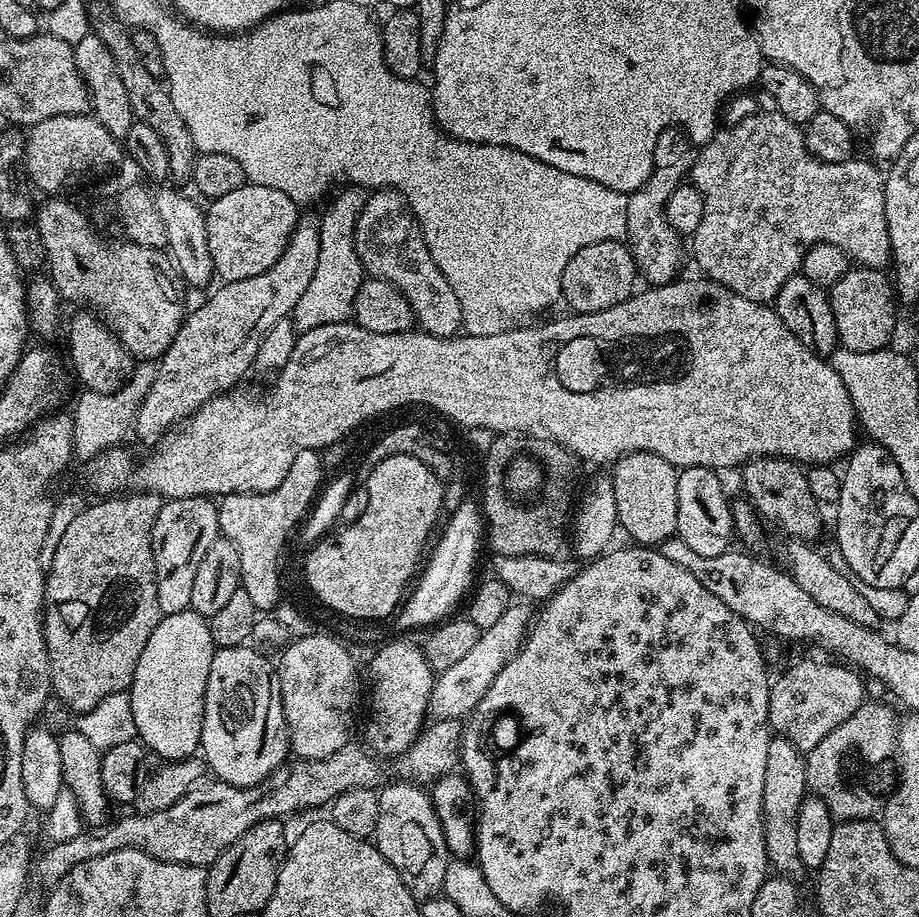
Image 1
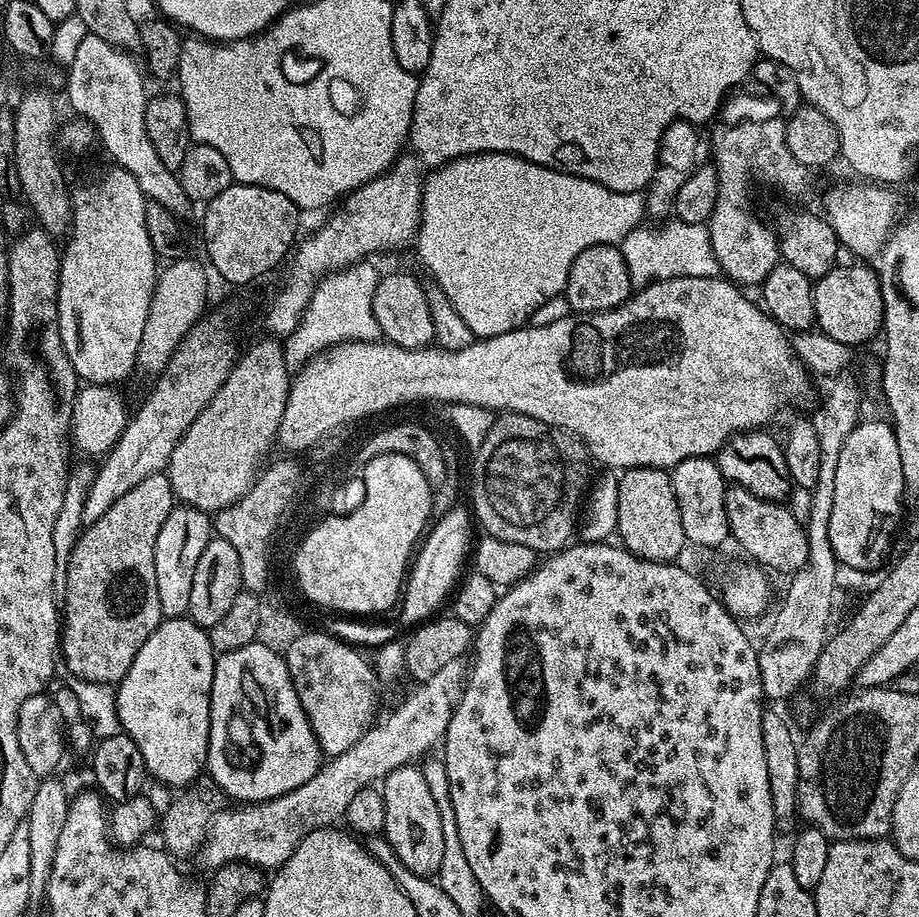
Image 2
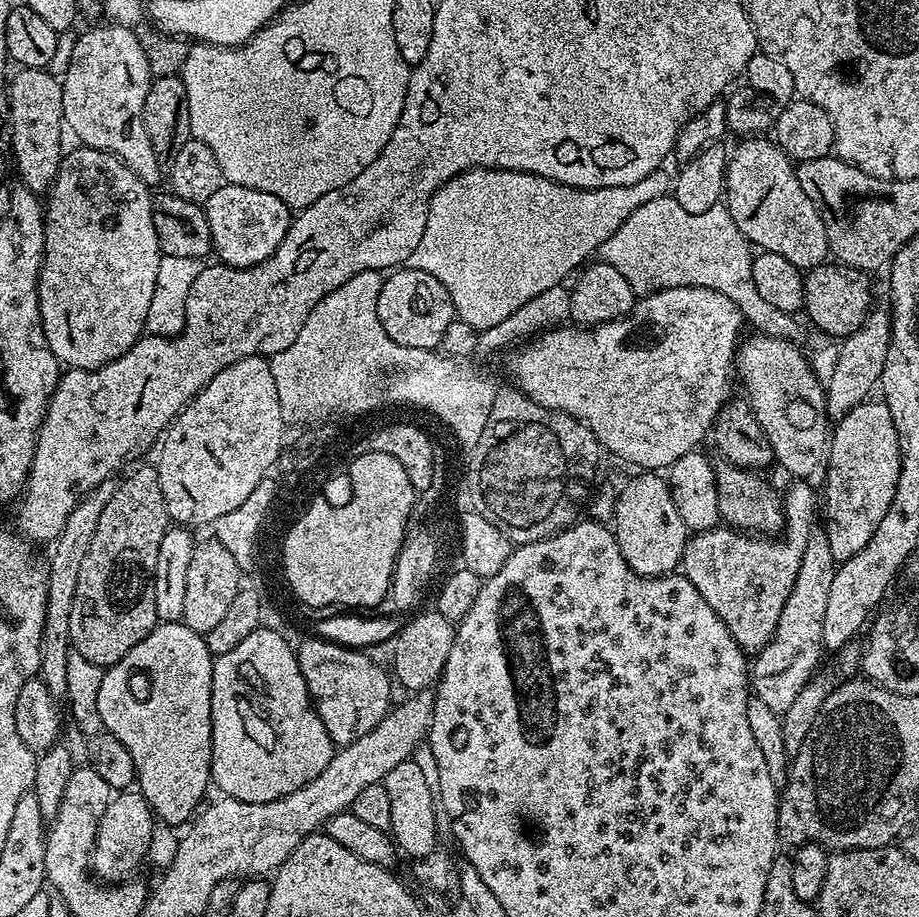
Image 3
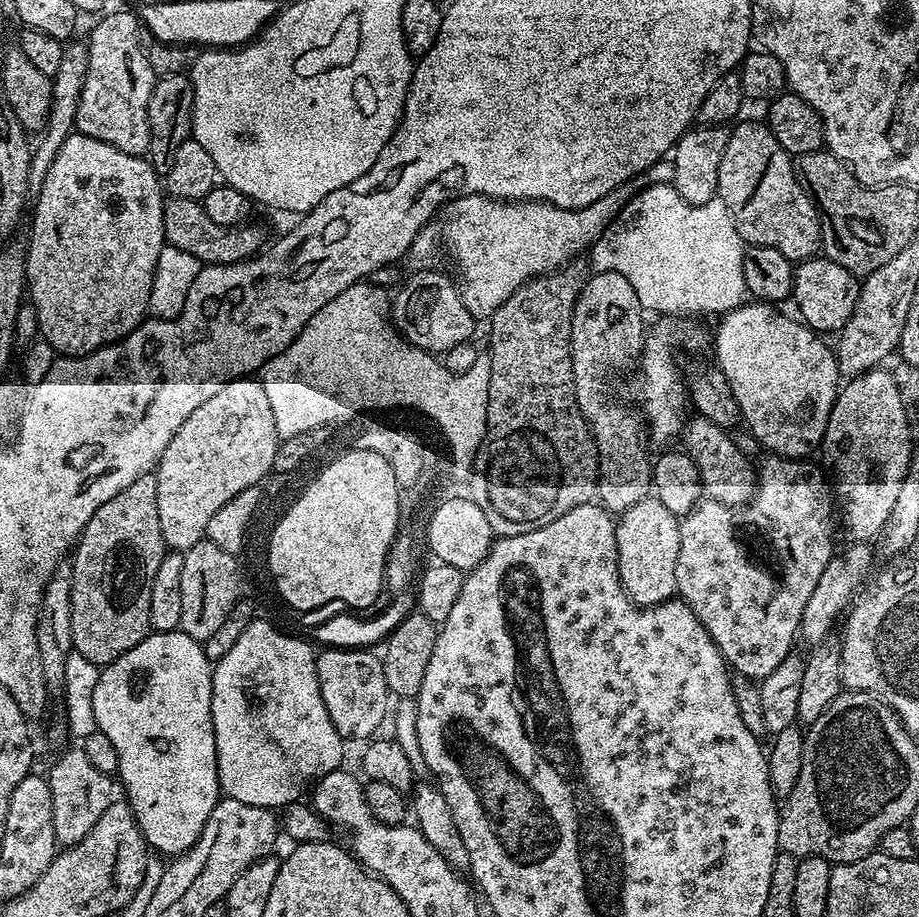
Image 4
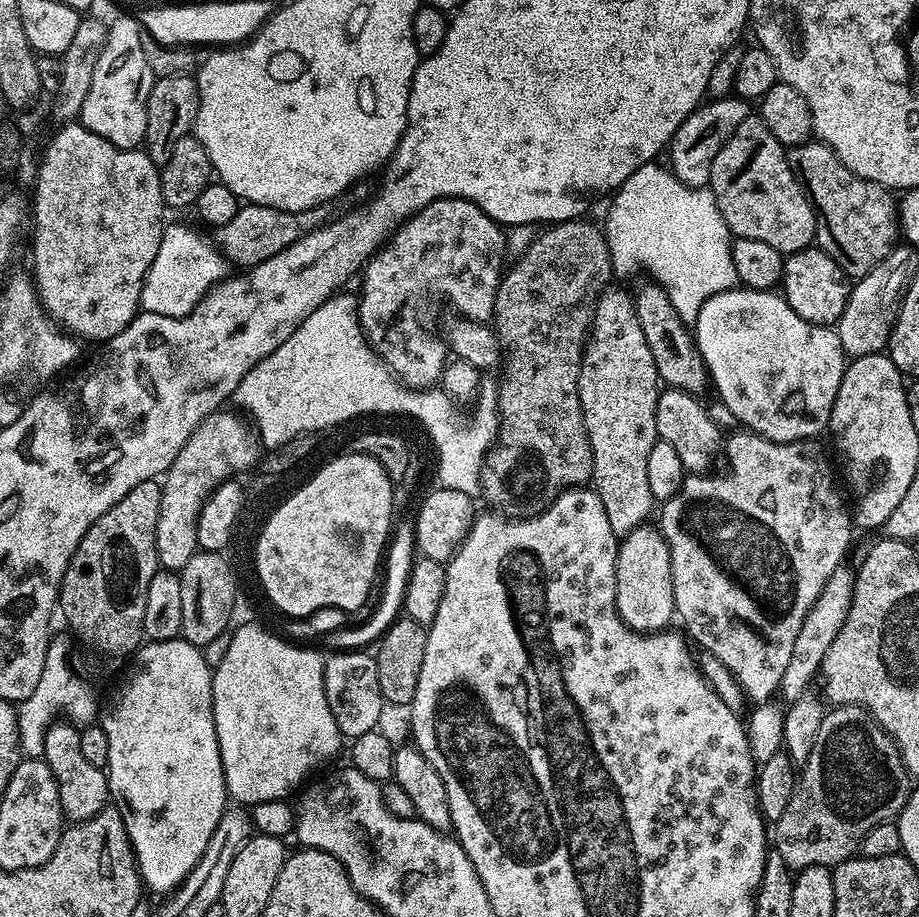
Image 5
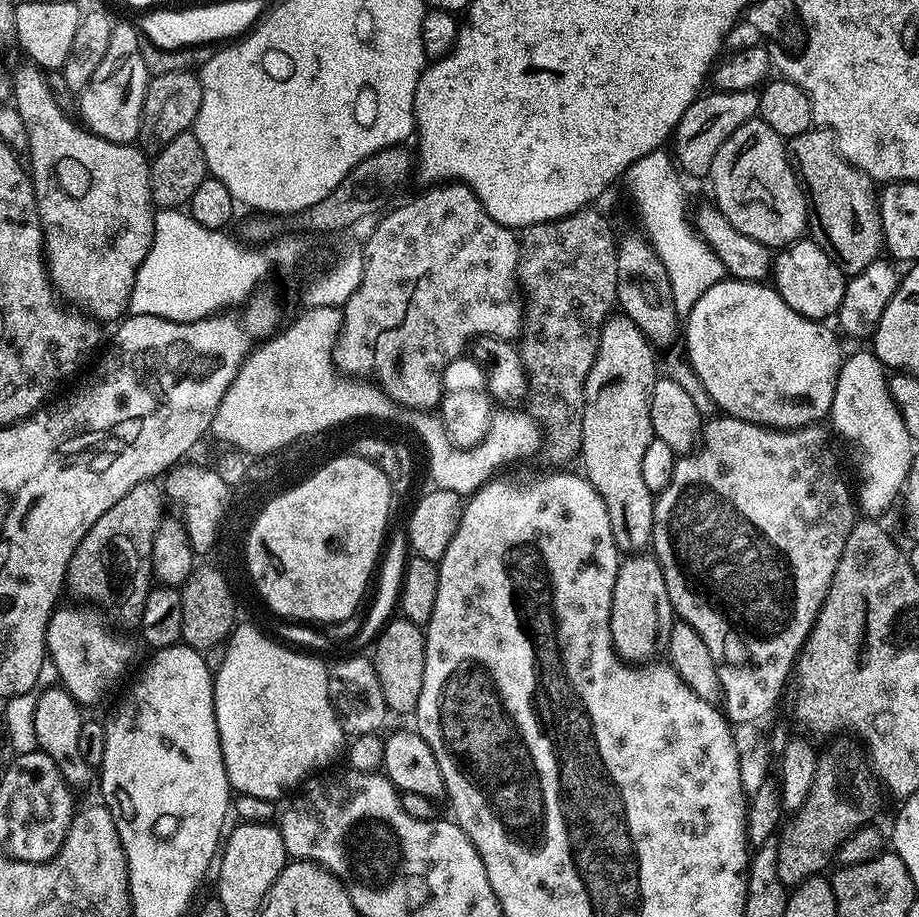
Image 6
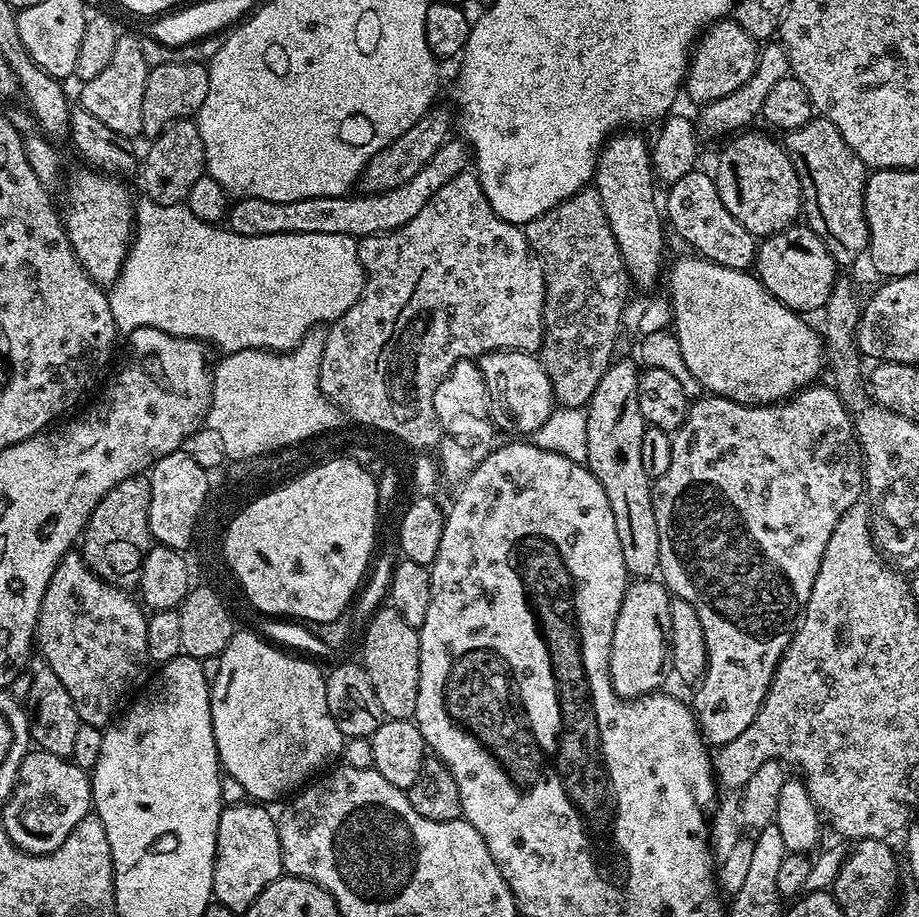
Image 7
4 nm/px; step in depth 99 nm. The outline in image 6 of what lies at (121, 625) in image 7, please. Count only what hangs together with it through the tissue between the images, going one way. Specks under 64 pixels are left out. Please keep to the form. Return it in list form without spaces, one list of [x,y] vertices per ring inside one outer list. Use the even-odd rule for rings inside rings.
[[[87,603],[68,604],[57,607],[52,617],[48,620],[46,630],[46,656],[52,660],[57,667],[59,683],[68,693],[75,698],[81,707],[94,706],[100,704],[116,688],[116,683],[128,672],[128,667],[132,664],[132,644],[124,636],[112,632],[110,625],[104,621],[104,616],[96,608],[87,608]]]

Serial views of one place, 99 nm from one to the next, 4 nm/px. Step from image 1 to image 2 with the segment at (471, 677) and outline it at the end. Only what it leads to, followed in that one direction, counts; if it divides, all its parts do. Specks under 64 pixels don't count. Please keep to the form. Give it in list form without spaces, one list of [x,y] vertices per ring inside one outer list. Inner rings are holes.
[[[455,659],[453,662],[443,665],[441,669],[433,675],[415,685],[416,690],[412,691],[384,721],[373,723],[350,750],[342,754],[331,757],[317,772],[310,782],[290,790],[273,800],[262,800],[259,802],[248,802],[243,806],[236,806],[233,812],[222,810],[213,817],[213,821],[208,830],[208,839],[202,845],[202,857],[208,870],[221,868],[223,864],[251,864],[253,868],[261,870],[275,870],[280,865],[286,863],[290,854],[314,830],[326,828],[337,823],[345,815],[347,806],[351,799],[363,788],[375,785],[383,781],[388,773],[398,770],[403,764],[410,764],[425,757],[432,747],[439,745],[444,739],[444,731],[450,722],[452,712],[458,706],[463,685],[467,677],[468,668],[463,659]]]

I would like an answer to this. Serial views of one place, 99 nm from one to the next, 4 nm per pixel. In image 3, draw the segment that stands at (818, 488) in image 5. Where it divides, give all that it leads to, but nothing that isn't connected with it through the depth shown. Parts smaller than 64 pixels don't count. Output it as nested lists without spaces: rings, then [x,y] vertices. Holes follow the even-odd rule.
[[[796,482],[789,490],[784,501],[784,531],[779,538],[757,538],[752,534],[737,532],[735,528],[717,526],[709,532],[697,532],[684,547],[682,574],[690,582],[694,582],[694,590],[706,598],[706,603],[722,622],[726,622],[726,630],[738,642],[745,653],[761,652],[770,642],[774,630],[778,626],[778,618],[782,614],[782,606],[786,606],[786,598],[790,598],[794,578],[798,578],[798,566],[802,566],[802,550],[806,550],[806,538],[814,530],[812,519],[816,516],[818,496],[812,493],[808,482]]]

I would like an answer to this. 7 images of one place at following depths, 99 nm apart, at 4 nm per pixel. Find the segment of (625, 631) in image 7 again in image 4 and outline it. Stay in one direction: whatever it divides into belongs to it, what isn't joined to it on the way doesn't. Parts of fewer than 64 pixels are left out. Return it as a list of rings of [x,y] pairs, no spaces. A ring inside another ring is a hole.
[[[650,494],[642,502],[634,502],[634,506],[630,506],[630,510],[619,513],[616,520],[616,549],[618,550],[618,574],[620,581],[624,587],[624,592],[634,603],[639,604],[641,608],[649,608],[652,604],[661,604],[664,600],[673,599],[677,595],[676,591],[676,571],[678,570],[678,538],[680,537],[680,520],[670,510],[666,510],[666,506],[662,506],[662,502],[657,500],[655,495]]]

